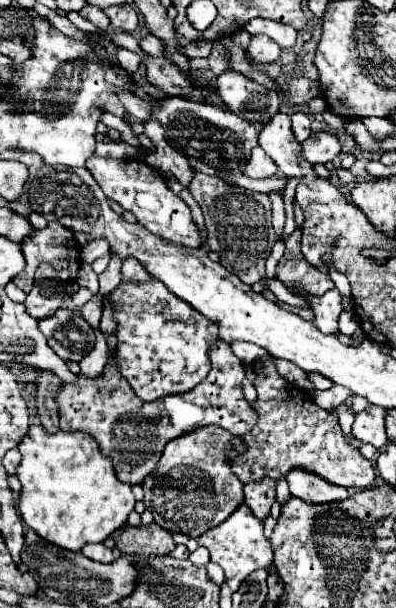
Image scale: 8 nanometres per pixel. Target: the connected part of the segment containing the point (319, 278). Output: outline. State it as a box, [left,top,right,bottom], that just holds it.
[276,228,334,296]

